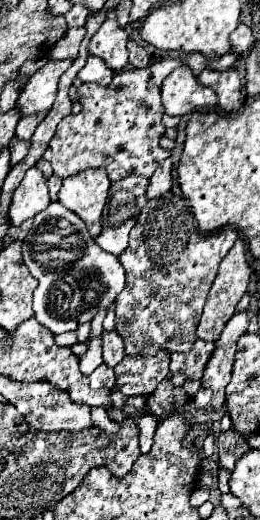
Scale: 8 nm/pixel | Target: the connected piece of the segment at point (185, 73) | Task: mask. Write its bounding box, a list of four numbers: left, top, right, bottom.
[161,65,217,115]

